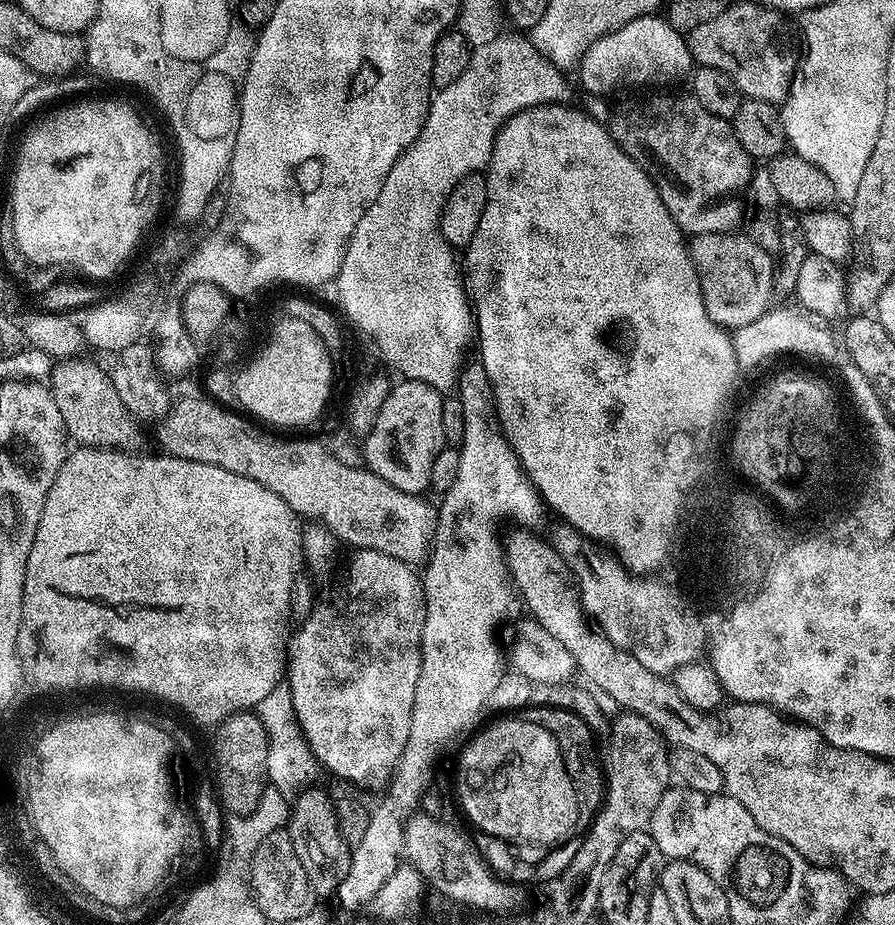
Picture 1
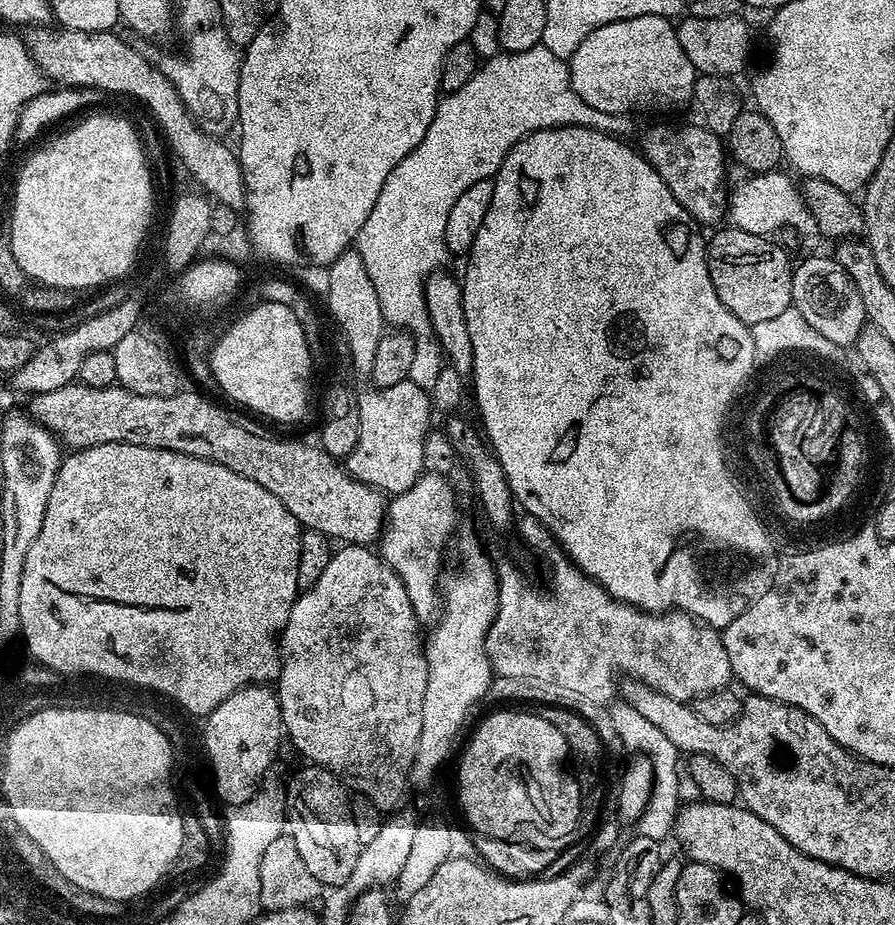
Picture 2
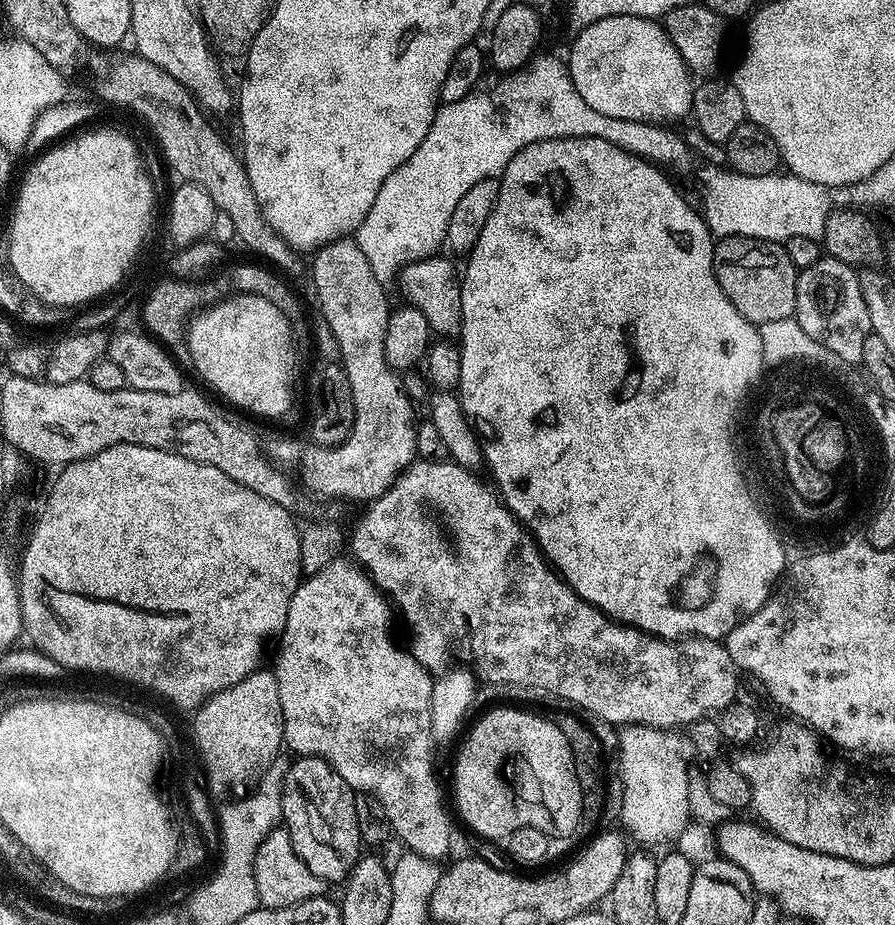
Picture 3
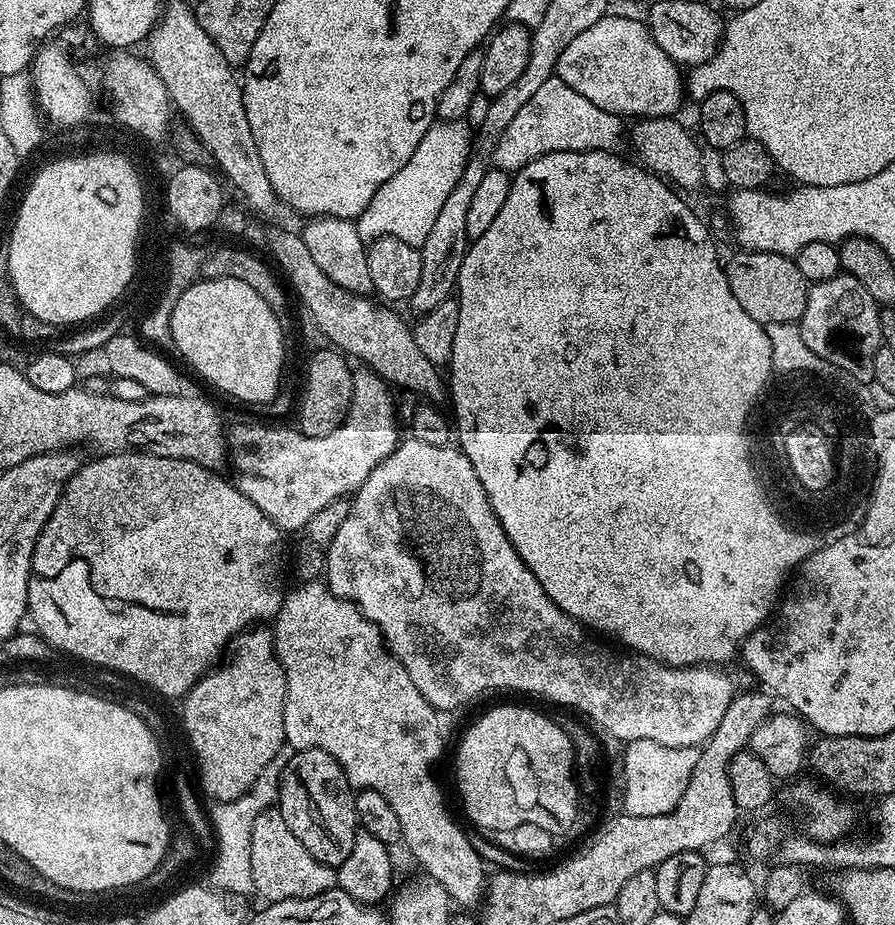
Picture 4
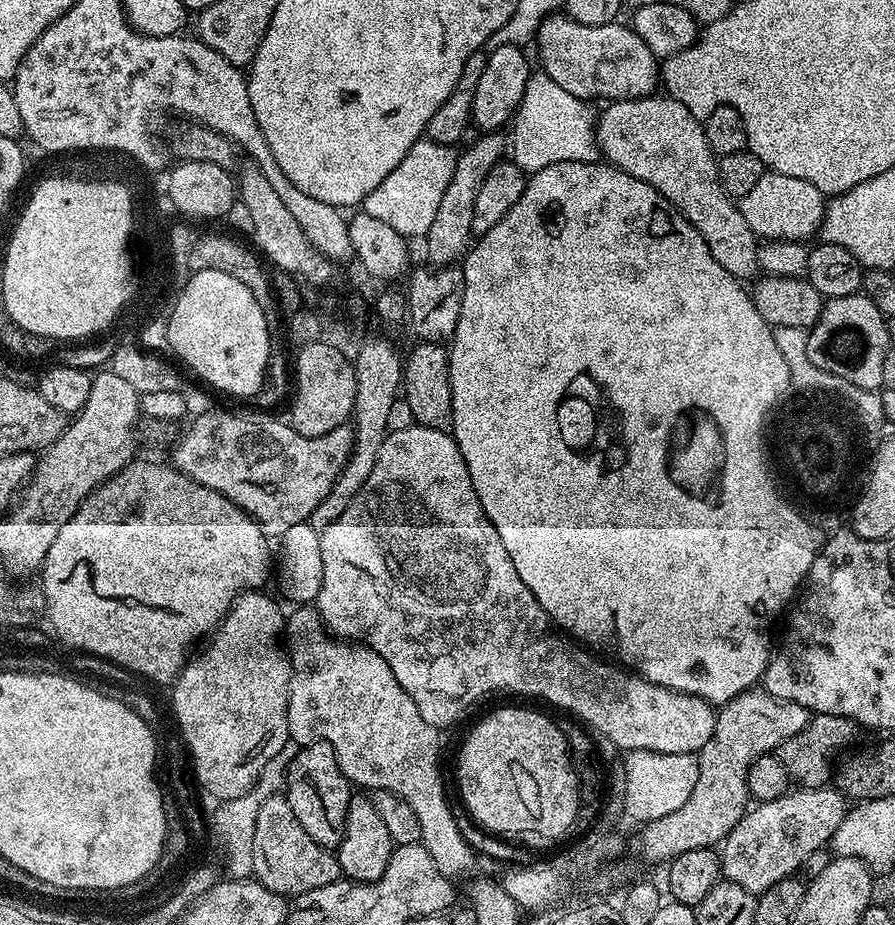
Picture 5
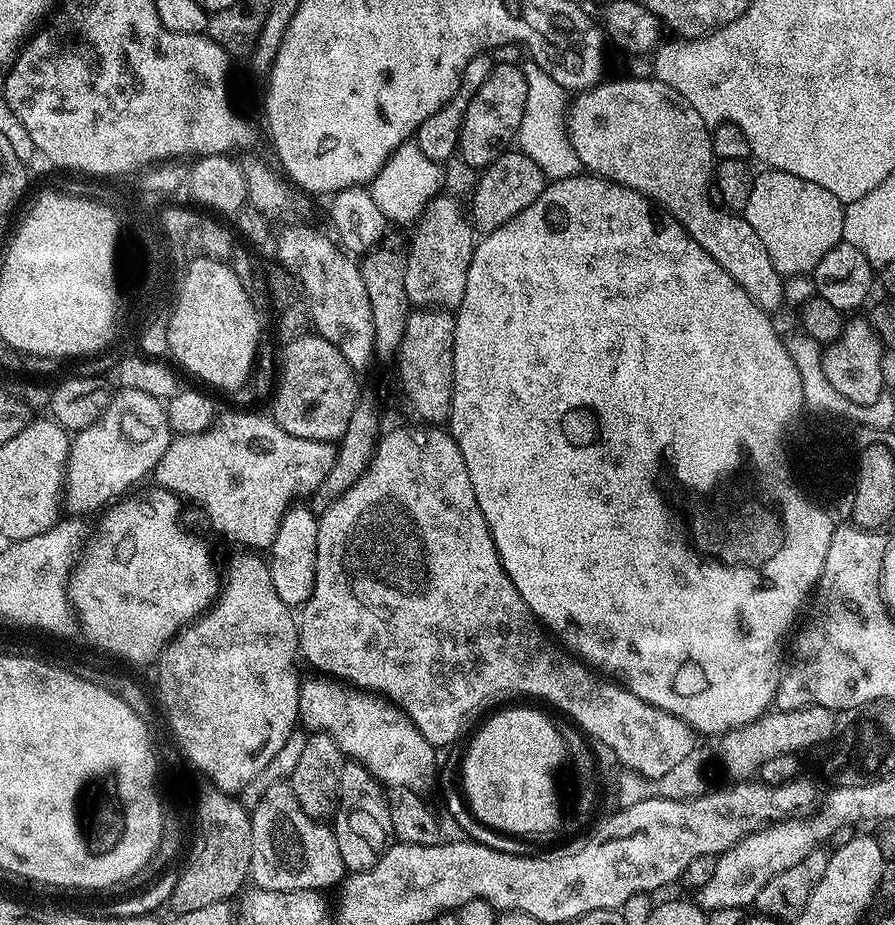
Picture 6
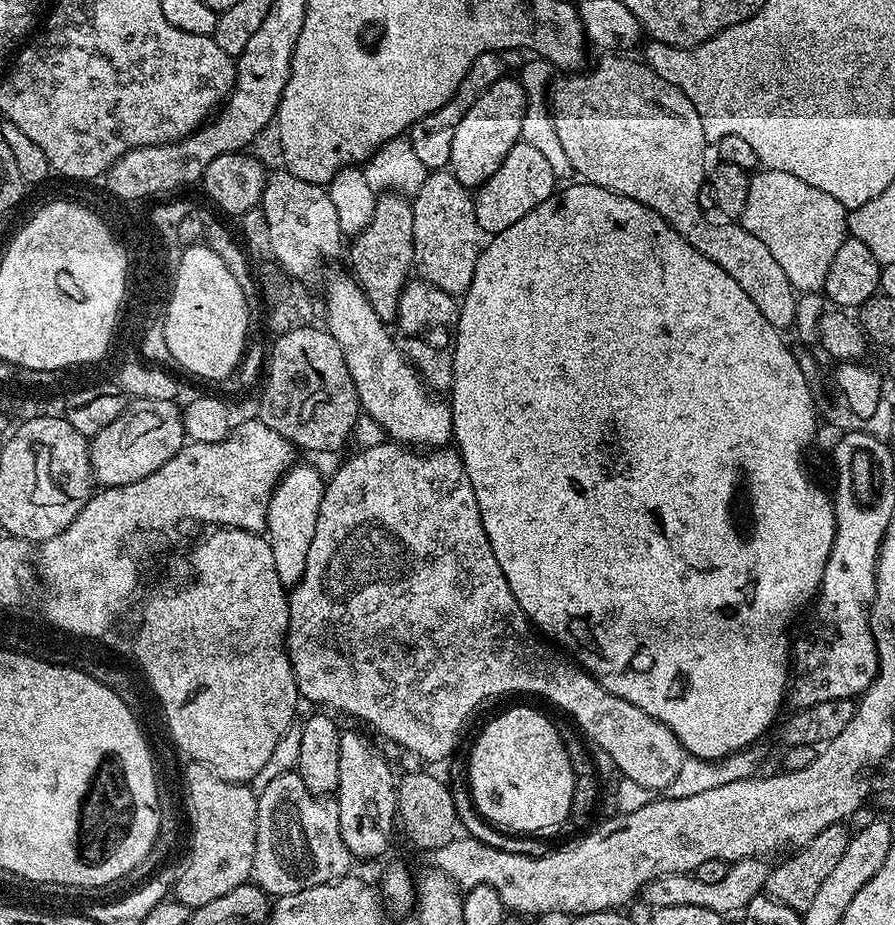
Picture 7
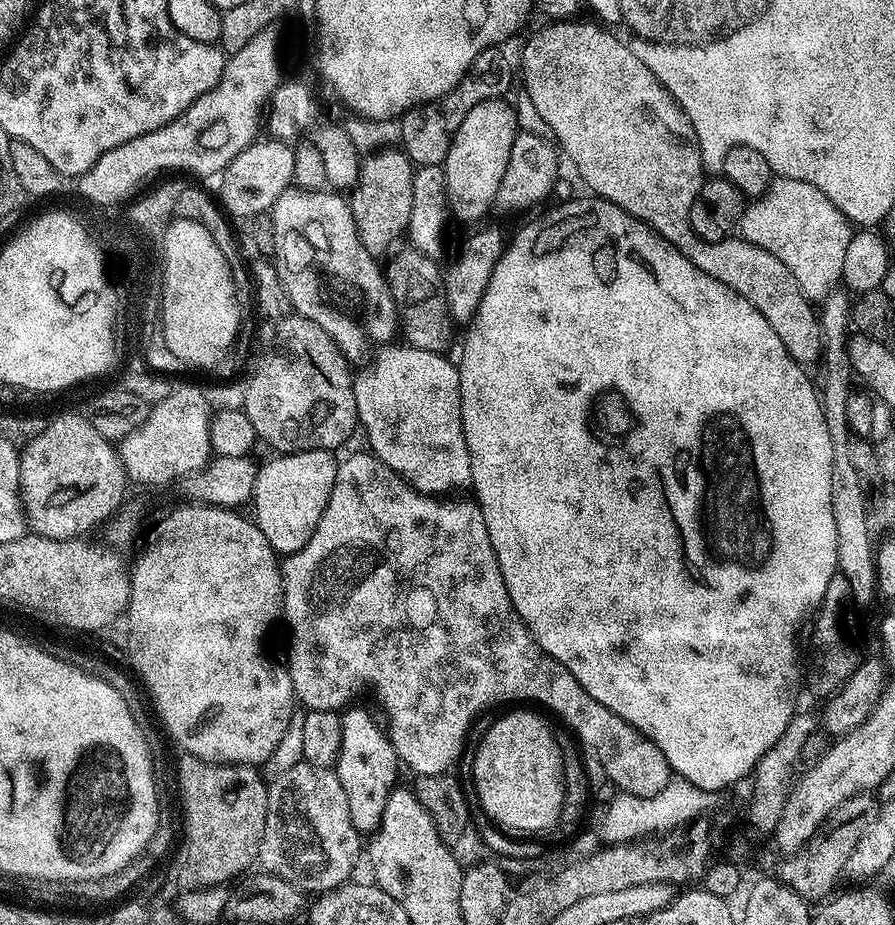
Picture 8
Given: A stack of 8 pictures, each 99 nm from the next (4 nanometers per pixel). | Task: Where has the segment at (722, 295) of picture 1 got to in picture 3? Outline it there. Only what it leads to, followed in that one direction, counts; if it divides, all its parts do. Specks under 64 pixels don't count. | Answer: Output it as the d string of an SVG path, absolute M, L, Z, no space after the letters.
M725 236L714 244L714 274L718 278L718 286L734 302L738 314L757 326L766 326L770 322L793 319L796 310L796 274L798 264L792 261L785 245L770 240L751 240L741 236Z

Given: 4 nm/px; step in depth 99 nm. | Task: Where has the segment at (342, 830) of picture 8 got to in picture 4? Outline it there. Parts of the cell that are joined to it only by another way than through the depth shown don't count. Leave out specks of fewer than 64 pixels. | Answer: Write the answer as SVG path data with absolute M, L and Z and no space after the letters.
M269 806L254 818L254 834L250 838L250 874L252 875L252 887L255 895L260 895L264 902L273 904L283 900L301 900L311 896L321 896L323 892L329 892L337 887L336 869L318 862L298 838L294 838L294 833L290 831L290 826L286 826L286 818L282 818L279 807Z

